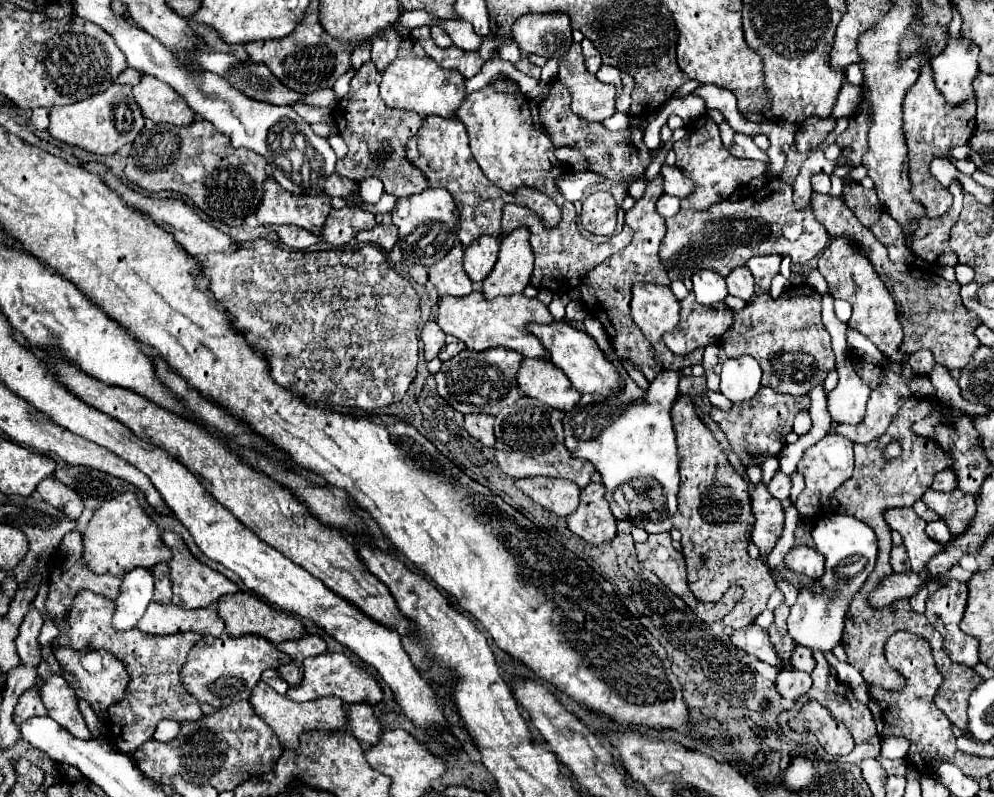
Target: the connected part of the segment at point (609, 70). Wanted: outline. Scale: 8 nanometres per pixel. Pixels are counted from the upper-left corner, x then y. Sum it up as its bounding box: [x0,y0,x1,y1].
[597,65,621,93]

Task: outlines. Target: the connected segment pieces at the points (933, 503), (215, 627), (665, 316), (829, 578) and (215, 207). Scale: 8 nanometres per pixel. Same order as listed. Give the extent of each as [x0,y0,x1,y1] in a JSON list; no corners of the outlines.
[[921,489,975,535],[137,601,225,637],[631,283,703,369],[787,515,879,653],[125,121,267,227]]

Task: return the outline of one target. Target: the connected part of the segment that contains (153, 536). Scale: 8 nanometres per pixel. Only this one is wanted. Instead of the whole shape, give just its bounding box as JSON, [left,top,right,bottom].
[83,493,171,575]

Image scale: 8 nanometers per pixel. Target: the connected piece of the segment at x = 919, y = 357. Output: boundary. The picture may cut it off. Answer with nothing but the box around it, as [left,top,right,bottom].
[907,349,935,375]

